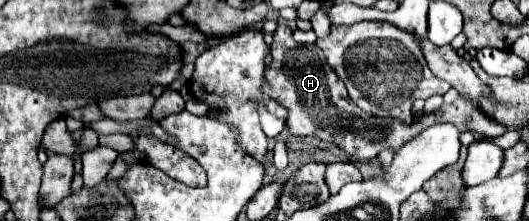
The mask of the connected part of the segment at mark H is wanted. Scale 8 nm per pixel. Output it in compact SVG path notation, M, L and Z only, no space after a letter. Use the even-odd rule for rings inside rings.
M284 23L278 25L278 29L272 33L274 41L270 45L272 49L272 63L264 71L266 89L270 99L276 99L286 111L286 129L290 135L302 135L302 137L316 137L324 143L336 145L338 149L346 151L354 159L374 159L384 149L400 149L404 143L408 143L414 135L418 135L422 129L438 123L452 123L458 127L458 131L476 131L486 137L498 137L506 131L504 125L496 123L482 111L478 111L472 101L458 97L454 103L444 103L438 111L430 115L416 115L412 123L400 123L398 119L388 117L376 117L360 111L356 103L348 97L348 91L344 87L344 81L334 75L334 71L328 67L326 57L316 45L300 45L292 39L292 29Z

